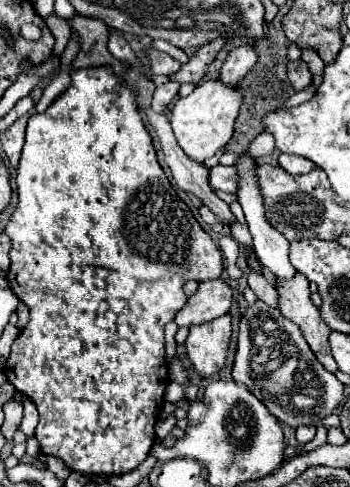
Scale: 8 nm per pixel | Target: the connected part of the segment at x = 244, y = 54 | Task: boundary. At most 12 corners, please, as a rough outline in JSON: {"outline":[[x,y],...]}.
{"outline":[[250,44],[230,50],[220,80],[238,84],[256,64]]}

